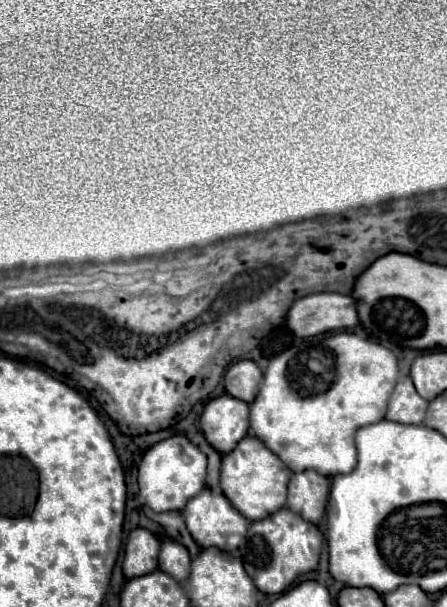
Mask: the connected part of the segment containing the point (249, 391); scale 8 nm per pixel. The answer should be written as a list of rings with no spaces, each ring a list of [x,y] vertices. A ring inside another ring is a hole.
[[[241,359],[227,370],[225,390],[229,396],[251,404],[253,398],[257,396],[261,380],[263,380],[263,374],[259,366],[253,360]]]

